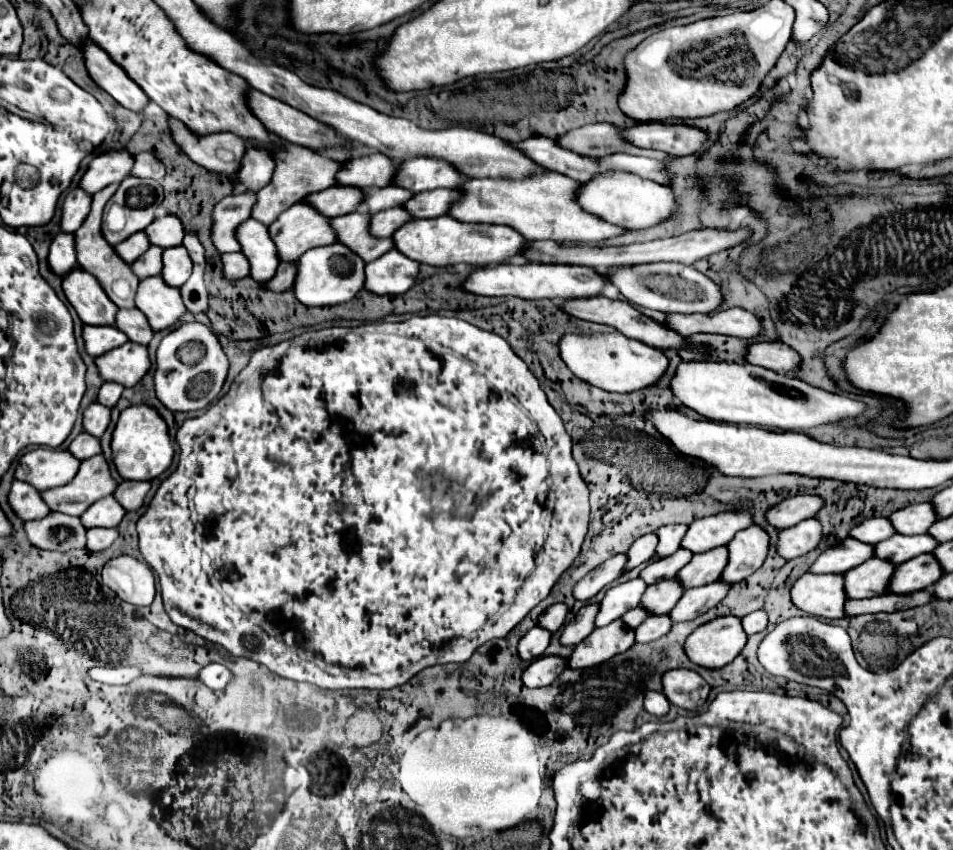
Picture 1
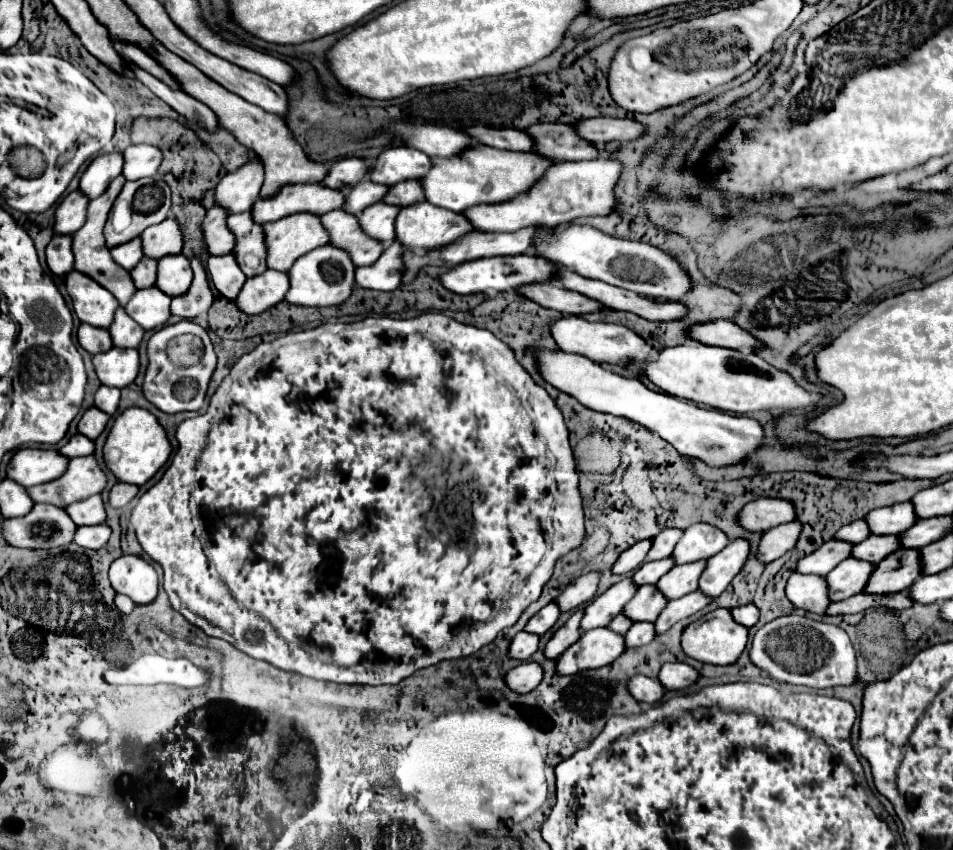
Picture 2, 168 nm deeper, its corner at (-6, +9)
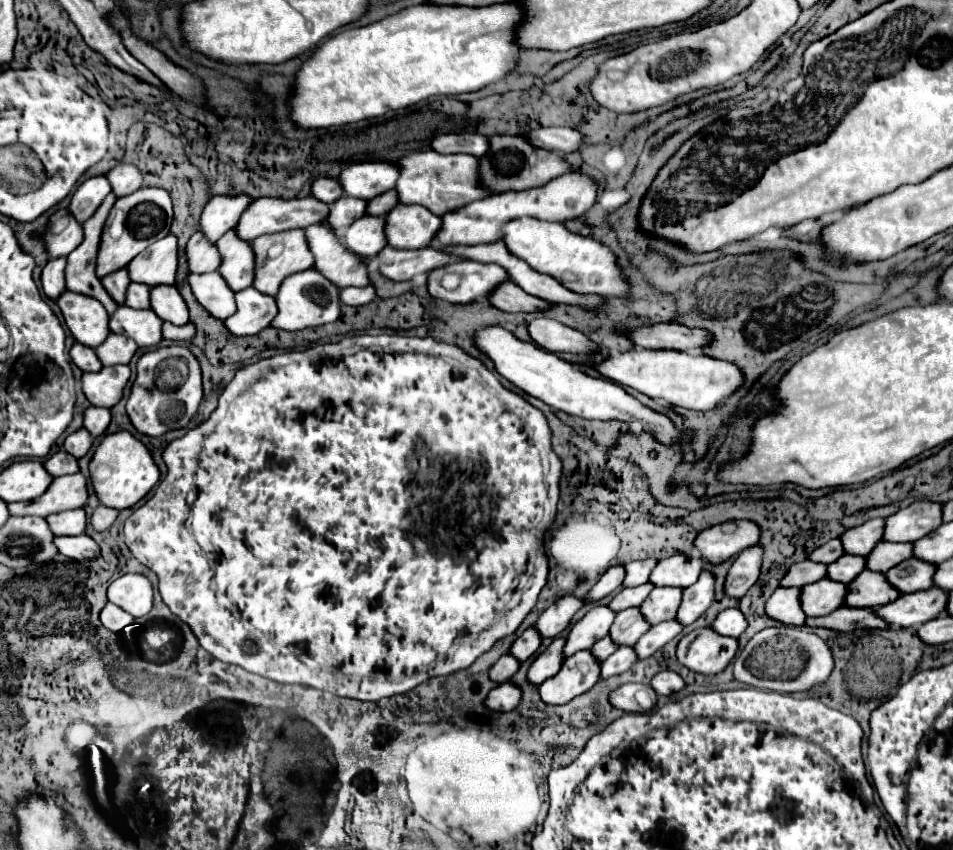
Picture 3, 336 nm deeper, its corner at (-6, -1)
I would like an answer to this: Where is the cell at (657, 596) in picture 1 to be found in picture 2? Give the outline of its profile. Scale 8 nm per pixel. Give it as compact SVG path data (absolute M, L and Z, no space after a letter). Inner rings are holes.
M644 584L638 588L636 596L626 604L622 612L632 616L632 622L654 622L666 608L666 604L666 596L654 584Z

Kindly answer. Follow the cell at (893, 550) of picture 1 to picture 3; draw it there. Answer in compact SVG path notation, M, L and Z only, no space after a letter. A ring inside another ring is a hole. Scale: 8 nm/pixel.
M844 554L844 556L840 556L836 562L832 562L828 566L826 578L848 584L848 582L852 582L852 578L856 578L856 574L860 574L860 570L864 570L864 558Z

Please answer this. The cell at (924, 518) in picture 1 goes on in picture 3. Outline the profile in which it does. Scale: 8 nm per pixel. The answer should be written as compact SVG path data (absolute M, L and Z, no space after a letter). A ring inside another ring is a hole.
M868 520L862 526L846 530L840 540L844 554L854 554L854 556L868 556L872 546L880 542L880 532L884 532L884 520Z

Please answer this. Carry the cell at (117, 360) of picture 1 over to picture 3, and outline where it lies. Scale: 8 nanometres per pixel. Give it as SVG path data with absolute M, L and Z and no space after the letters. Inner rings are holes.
M110 366L102 368L100 372L86 372L82 374L82 390L92 406L112 408L120 402L128 378L128 366Z

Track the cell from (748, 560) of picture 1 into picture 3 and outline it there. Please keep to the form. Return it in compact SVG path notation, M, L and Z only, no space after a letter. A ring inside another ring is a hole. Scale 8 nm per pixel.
M702 572L696 584L684 588L676 622L680 622L682 626L692 624L696 618L700 618L706 612L712 600L714 600L714 576L710 572Z

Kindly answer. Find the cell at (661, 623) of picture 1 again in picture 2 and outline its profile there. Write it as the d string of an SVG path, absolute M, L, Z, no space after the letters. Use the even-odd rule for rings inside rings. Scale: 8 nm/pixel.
M634 622L632 628L626 632L626 648L638 648L652 642L656 636L652 622Z

